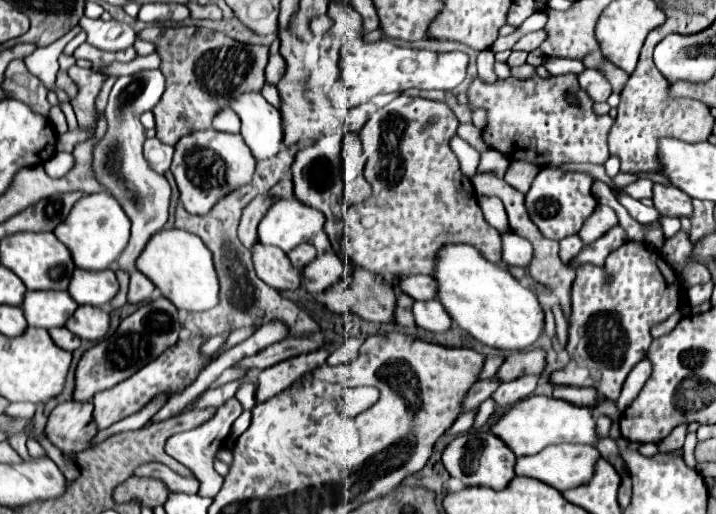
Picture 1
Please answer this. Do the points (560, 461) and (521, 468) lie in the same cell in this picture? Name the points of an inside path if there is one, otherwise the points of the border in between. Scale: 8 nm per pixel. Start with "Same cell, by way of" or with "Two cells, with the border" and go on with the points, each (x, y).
Same cell, by way of (541, 469)

